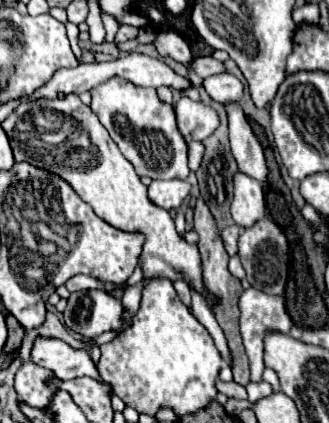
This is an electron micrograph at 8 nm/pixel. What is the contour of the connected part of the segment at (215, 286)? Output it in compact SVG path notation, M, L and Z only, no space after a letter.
M198 198L196 202L196 208L194 208L194 230L198 232L200 240L198 240L198 248L200 248L200 254L202 254L202 268L204 268L204 286L220 298L220 304L214 308L214 316L220 324L220 328L224 330L224 336L228 340L228 346L230 346L230 352L232 352L232 358L234 358L234 366L232 366L232 372L234 372L234 382L246 386L250 382L250 368L248 368L248 358L244 356L244 346L242 346L242 338L240 338L240 330L238 330L238 318L240 318L240 310L238 310L238 298L240 298L240 292L242 292L242 286L240 286L240 280L234 278L230 272L228 272L228 254L224 250L224 242L220 238L220 230L216 226L216 220L212 216L212 212L208 210L206 202L202 198Z

